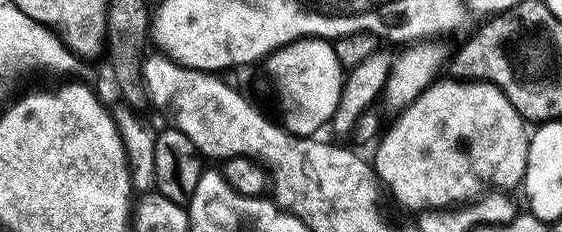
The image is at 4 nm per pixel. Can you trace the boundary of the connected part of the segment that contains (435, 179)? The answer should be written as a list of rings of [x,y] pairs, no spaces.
[[[449,78],[444,80],[438,80],[431,83],[431,85],[425,89],[425,91],[414,100],[410,106],[405,107],[396,115],[397,118],[393,122],[393,127],[386,132],[381,138],[381,143],[377,146],[377,155],[371,158],[371,165],[374,170],[377,171],[377,177],[386,187],[387,185],[393,189],[393,194],[402,202],[405,206],[410,206],[413,210],[421,210],[428,204],[429,198],[433,198],[436,194],[444,192],[448,186],[453,186],[456,182],[461,182],[464,178],[485,178],[488,179],[494,172],[495,168],[499,168],[499,164],[508,162],[510,160],[517,160],[526,153],[529,146],[530,135],[525,132],[525,126],[527,127],[526,119],[521,117],[521,113],[513,107],[513,102],[509,97],[501,91],[501,87],[494,84],[490,80],[481,80],[483,82],[456,82],[455,79]]]

